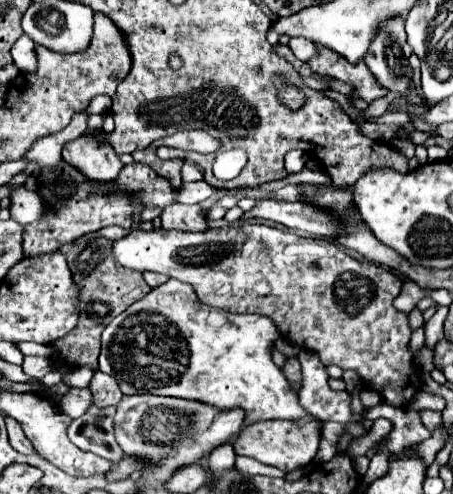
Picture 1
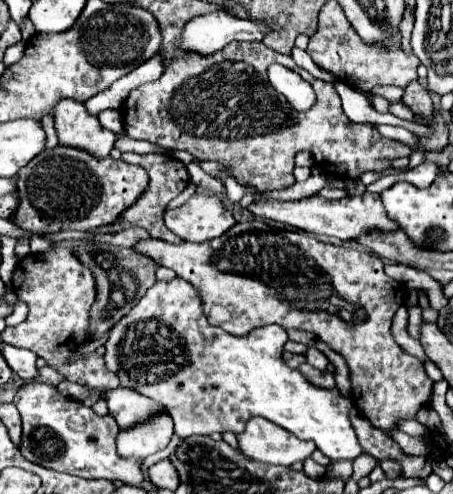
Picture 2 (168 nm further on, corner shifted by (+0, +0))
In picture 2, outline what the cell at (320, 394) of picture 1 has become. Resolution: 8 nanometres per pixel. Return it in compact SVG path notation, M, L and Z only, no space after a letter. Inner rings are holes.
M309 348L305 356L307 356L307 362L319 370L325 370L327 368L327 364L329 364L327 356L325 356L323 352L319 352L317 348Z

